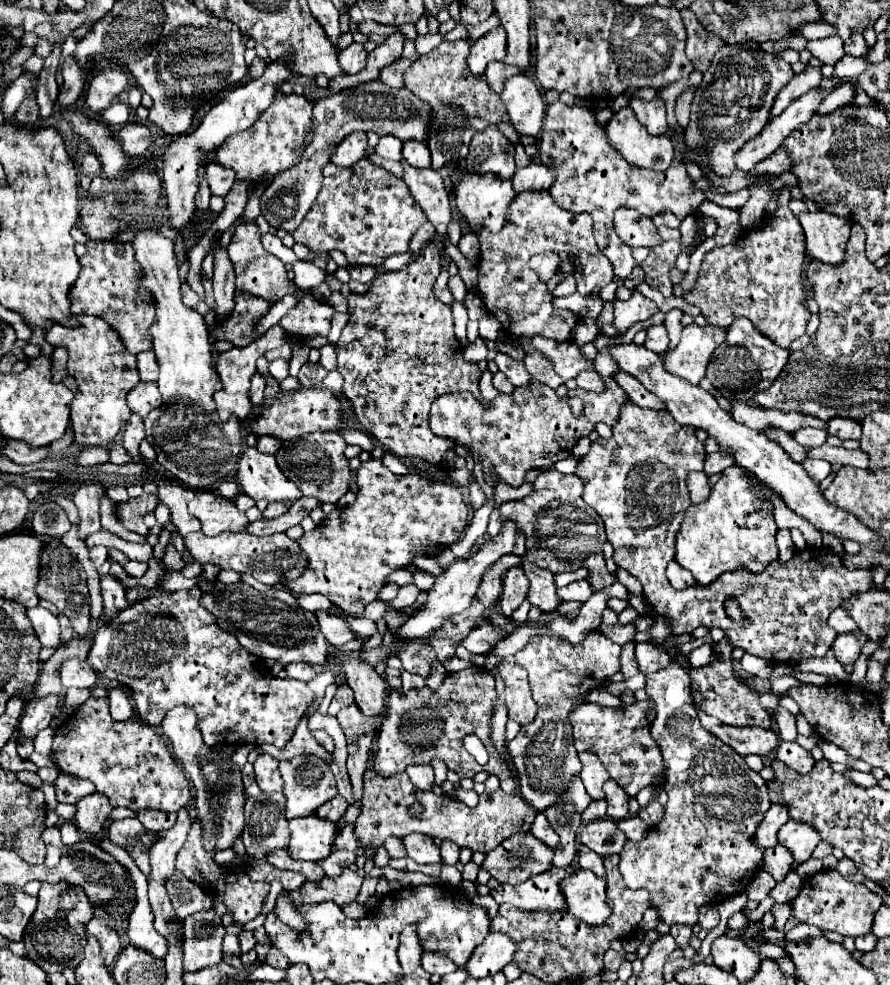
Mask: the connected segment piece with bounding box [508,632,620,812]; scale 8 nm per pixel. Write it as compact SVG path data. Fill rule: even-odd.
M590 632L584 644L570 644L556 636L536 636L514 654L516 664L528 672L530 690L536 694L538 714L528 726L522 726L518 736L508 742L510 754L518 768L518 784L522 798L532 804L536 812L550 806L550 792L564 794L570 780L580 774L582 764L574 750L568 712L584 702L584 696L602 684L610 674L620 672L620 646L600 632Z

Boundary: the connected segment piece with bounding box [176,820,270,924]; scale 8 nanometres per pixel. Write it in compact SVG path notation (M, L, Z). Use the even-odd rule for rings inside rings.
M194 820L192 828L190 828L190 834L188 834L188 840L186 840L186 844L182 846L182 850L176 856L176 868L182 870L184 876L190 882L194 882L196 886L200 886L204 890L208 886L208 890L214 892L226 904L226 908L234 914L236 922L246 924L250 920L254 920L262 912L262 904L264 904L264 898L268 896L270 884L268 882L254 882L254 880L250 880L250 876L246 872L234 872L234 870L228 870L224 866L218 866L214 862L216 852L214 850L208 852L202 846L202 840L200 840L202 830L200 828L202 828L200 820Z

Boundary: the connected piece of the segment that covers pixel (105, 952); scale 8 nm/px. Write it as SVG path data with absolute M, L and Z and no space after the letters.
M92 918L86 926L88 932L98 932L98 942L100 942L100 948L102 948L102 956L104 956L104 962L106 966L110 968L114 964L114 958L118 958L120 954L120 948L122 948L122 942L120 942L120 936L114 928L110 928L104 920L100 918Z

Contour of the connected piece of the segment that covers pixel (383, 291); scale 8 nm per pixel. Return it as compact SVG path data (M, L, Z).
M434 241L422 248L412 264L408 264L400 272L380 272L370 290L364 294L350 294L348 296L348 312L350 320L342 330L340 342L336 344L338 354L338 372L344 376L344 398L352 404L356 420L362 428L376 438L382 446L394 452L400 460L410 460L414 456L438 464L442 456L454 448L456 444L450 438L438 438L432 434L428 426L430 406L436 398L448 392L470 390L470 394L482 402L484 408L490 406L490 400L484 400L478 388L478 380L482 376L476 362L468 362L462 356L462 344L454 338L454 320L450 306L440 302L434 296L434 282L441 272L441 254Z

